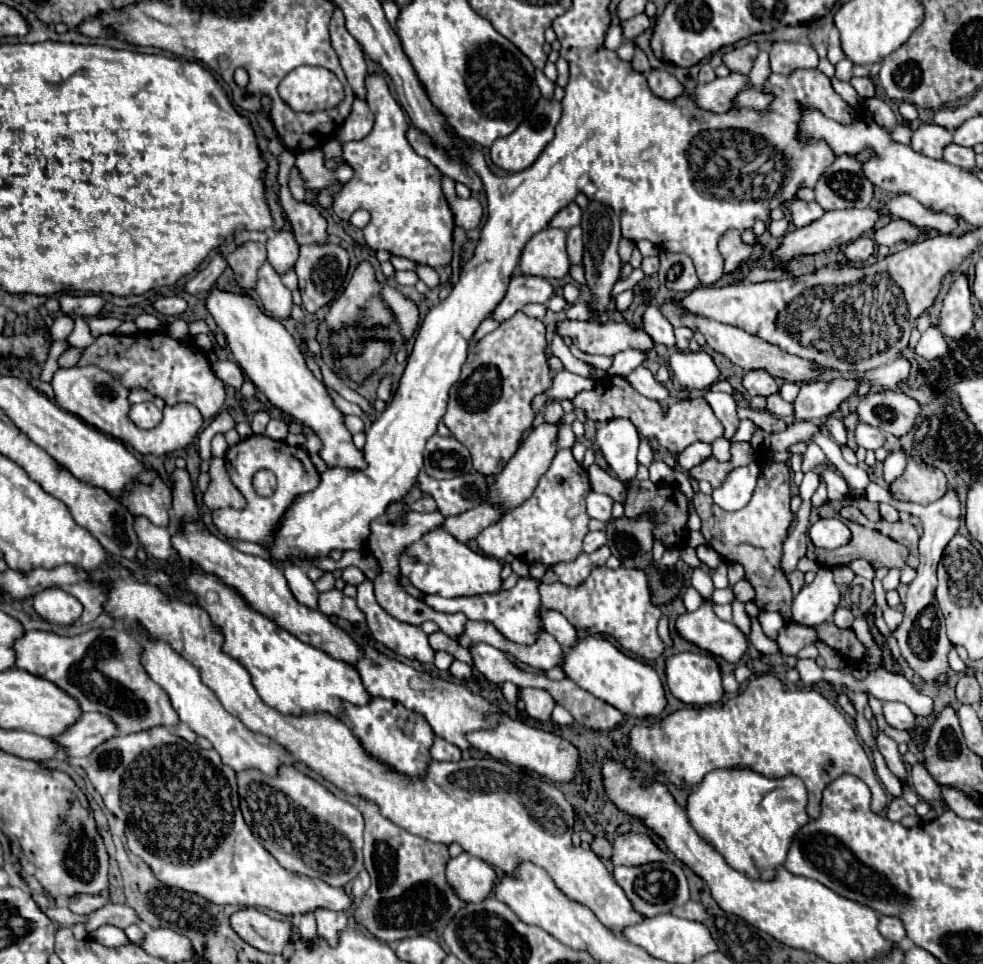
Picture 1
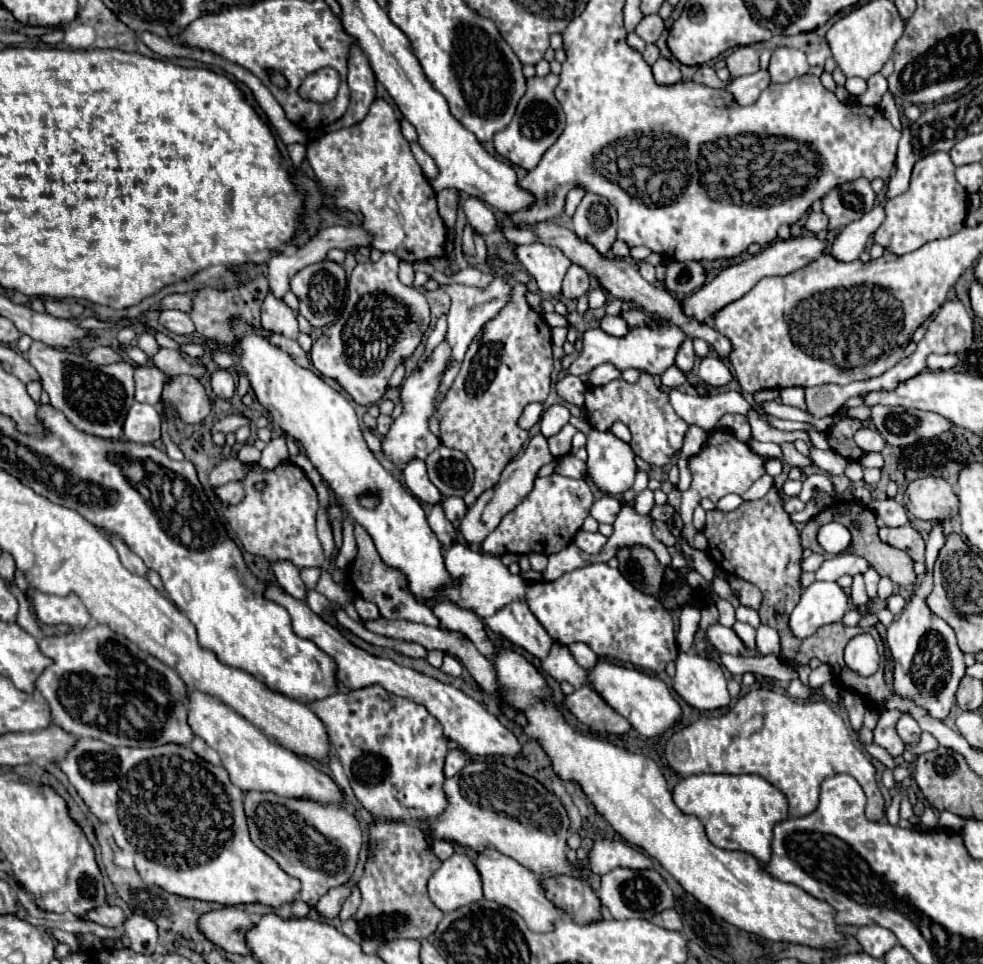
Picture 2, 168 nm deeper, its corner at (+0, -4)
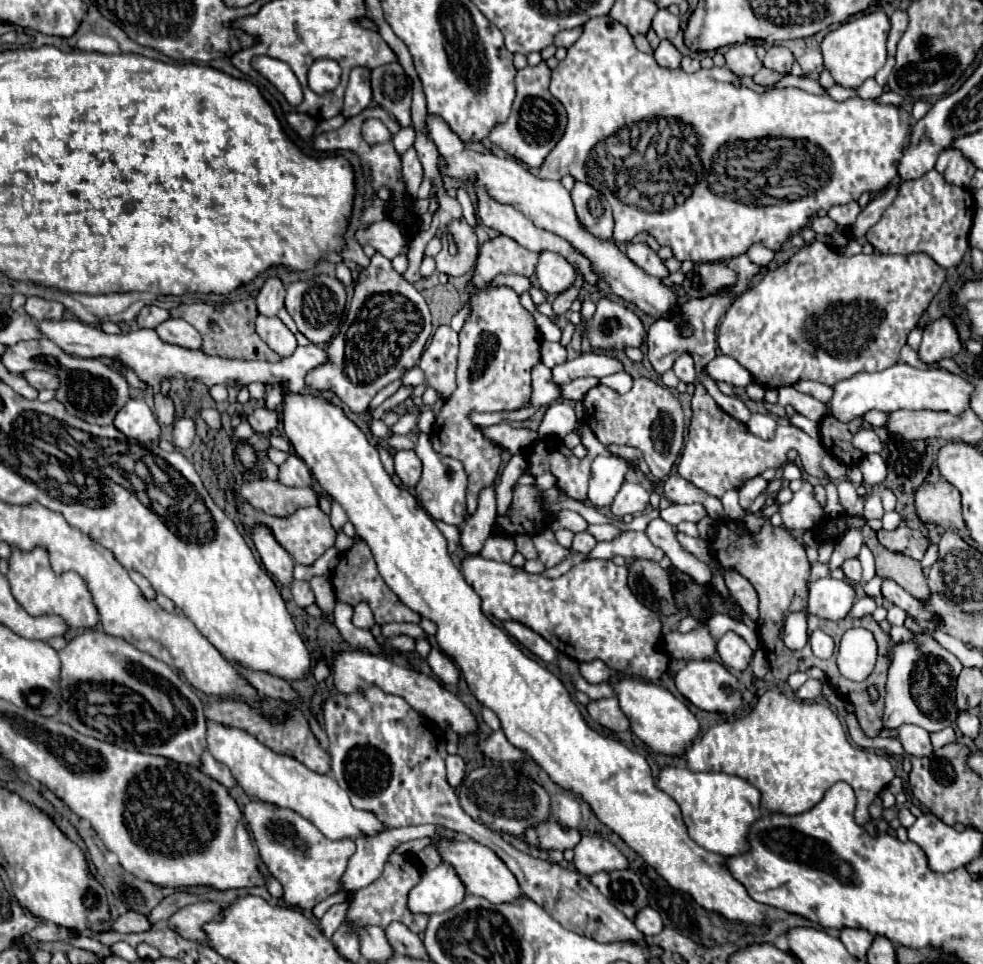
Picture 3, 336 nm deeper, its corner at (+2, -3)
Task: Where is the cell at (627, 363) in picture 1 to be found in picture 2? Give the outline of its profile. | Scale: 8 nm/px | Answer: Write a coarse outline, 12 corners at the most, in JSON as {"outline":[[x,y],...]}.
{"outline":[[603,363],[589,373],[593,385],[621,379],[621,369]]}

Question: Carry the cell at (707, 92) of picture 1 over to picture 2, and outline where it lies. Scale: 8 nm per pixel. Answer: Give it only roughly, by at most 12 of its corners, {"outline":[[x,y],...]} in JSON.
{"outline":[[767,71],[735,77],[725,85],[741,107],[757,101],[771,83]]}

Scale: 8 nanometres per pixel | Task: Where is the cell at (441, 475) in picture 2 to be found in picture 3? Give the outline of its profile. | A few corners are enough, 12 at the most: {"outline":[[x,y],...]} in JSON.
{"outline":[[421,434],[421,506],[453,526],[465,522],[467,478],[461,462],[441,456]]}

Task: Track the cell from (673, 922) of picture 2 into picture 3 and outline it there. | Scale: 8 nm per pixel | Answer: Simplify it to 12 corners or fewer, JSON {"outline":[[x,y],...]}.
{"outline":[[653,908],[635,914],[635,926],[649,938],[663,930],[663,920]]}

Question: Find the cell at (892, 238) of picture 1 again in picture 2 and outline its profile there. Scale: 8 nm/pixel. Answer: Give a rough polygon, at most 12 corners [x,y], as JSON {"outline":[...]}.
{"outline":[[947,151],[885,203],[875,243],[905,255],[961,231],[967,191]]}

